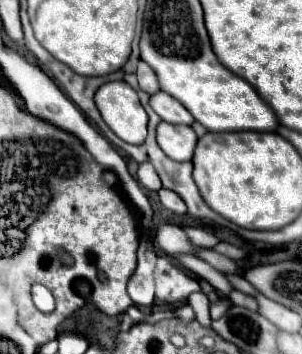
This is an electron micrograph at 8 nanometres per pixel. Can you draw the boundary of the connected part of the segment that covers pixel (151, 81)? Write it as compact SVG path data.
M138 62L138 70L136 70L136 76L138 76L138 82L140 82L140 90L148 92L148 94L156 94L160 90L160 84L158 84L158 78L154 74L154 70L146 64L146 62Z

